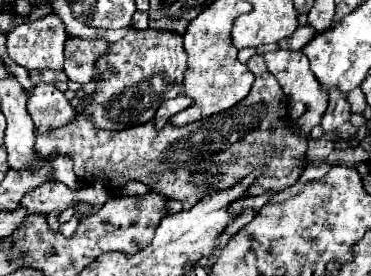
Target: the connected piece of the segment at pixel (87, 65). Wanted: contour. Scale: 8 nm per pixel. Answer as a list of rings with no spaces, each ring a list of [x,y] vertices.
[[[67,34],[65,40],[65,74],[73,82],[91,82],[93,80],[93,64],[99,56],[109,52],[109,42],[103,38],[83,40],[75,34]]]

